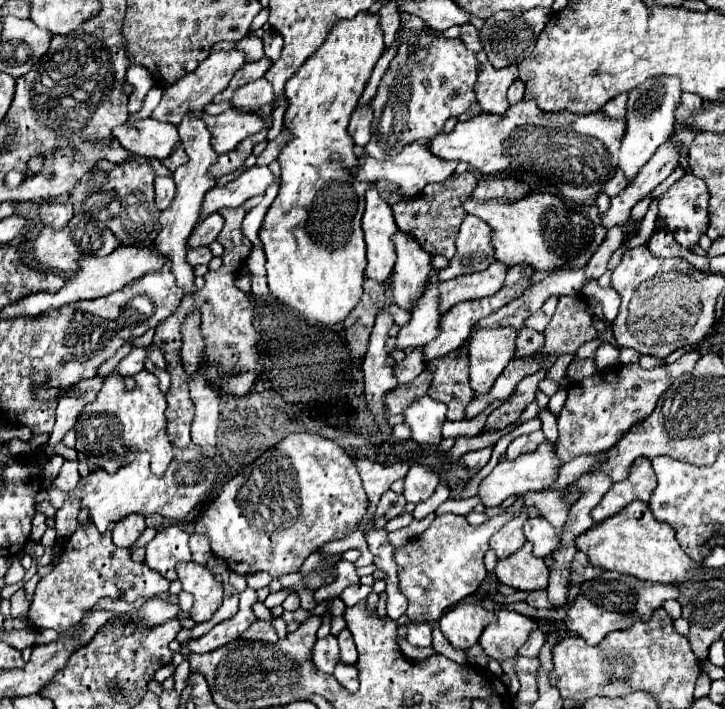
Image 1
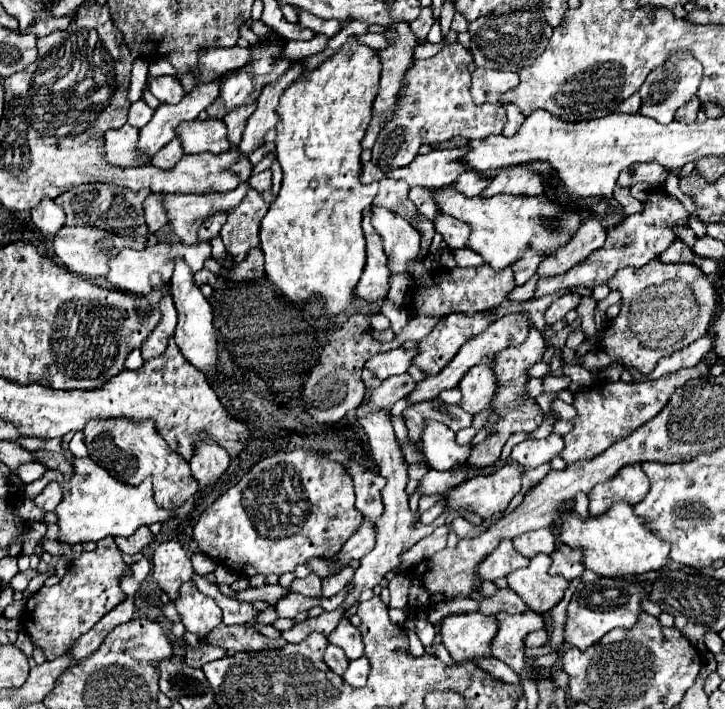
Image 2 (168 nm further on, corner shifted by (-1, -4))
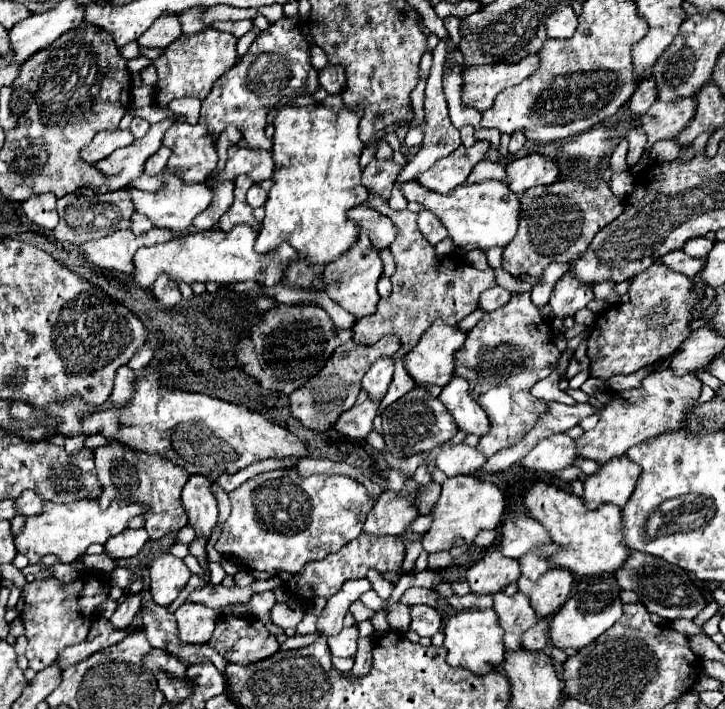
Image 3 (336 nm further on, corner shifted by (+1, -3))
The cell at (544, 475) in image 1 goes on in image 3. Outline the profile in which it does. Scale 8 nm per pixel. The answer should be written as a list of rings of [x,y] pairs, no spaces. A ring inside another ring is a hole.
[[[452,477],[442,483],[442,493],[432,509],[432,527],[426,533],[426,541],[422,541],[424,551],[448,551],[454,545],[454,537],[464,537],[464,543],[472,543],[478,531],[482,529],[496,529],[502,521],[504,513],[504,493],[502,489],[492,483],[490,479],[476,479],[476,477]]]

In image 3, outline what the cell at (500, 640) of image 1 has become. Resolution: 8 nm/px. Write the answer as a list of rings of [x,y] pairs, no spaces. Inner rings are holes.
[[[522,593],[494,595],[494,607],[498,613],[498,621],[504,633],[504,647],[506,651],[518,651],[522,647],[522,633],[538,623],[536,611],[530,607],[530,601]]]

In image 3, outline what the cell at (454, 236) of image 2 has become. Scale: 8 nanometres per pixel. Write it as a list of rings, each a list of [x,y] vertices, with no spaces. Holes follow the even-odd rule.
[[[422,209],[418,213],[418,229],[428,241],[442,241],[448,237],[448,229],[442,225],[442,221],[428,209]]]

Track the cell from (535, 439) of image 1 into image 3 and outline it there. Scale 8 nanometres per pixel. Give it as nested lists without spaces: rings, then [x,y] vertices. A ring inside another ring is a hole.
[[[556,433],[544,441],[540,441],[526,457],[520,459],[520,465],[532,471],[554,473],[572,465],[576,457],[574,439],[566,433]]]

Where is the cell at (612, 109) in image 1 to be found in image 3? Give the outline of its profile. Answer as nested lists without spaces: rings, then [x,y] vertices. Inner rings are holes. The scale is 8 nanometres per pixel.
[[[644,79],[644,81],[638,83],[636,93],[628,101],[628,107],[632,109],[632,113],[644,115],[654,101],[656,101],[656,85],[654,85],[654,79]]]

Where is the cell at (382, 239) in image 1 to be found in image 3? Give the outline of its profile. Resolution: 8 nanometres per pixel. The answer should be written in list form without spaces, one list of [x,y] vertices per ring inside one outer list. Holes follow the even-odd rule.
[[[360,229],[360,239],[358,239],[358,243],[354,245],[352,251],[354,251],[352,255],[342,255],[342,259],[330,263],[326,267],[324,279],[328,283],[326,291],[328,291],[330,299],[336,301],[348,313],[352,313],[352,315],[356,315],[360,319],[360,317],[366,317],[366,315],[374,313],[374,309],[376,309],[376,305],[380,301],[376,283],[378,283],[378,279],[382,275],[382,261],[380,261],[378,251],[372,247],[366,229]]]

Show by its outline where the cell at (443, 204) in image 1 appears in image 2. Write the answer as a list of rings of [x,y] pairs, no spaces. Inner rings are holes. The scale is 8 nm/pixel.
[[[466,170],[458,180],[456,180],[456,190],[466,194],[466,196],[478,196],[486,190],[490,182],[488,174],[476,174],[476,170]]]

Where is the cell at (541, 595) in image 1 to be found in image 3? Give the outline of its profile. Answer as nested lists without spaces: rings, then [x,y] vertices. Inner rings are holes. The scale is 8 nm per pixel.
[[[452,595],[446,599],[452,607],[456,607],[458,611],[464,611],[464,609],[490,609],[492,607],[492,597],[490,595]]]

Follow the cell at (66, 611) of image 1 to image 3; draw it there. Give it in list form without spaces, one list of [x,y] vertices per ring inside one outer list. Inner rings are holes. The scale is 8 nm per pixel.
[[[84,573],[82,579],[78,577],[70,583],[62,583],[58,579],[36,579],[32,583],[26,583],[22,623],[28,639],[28,665],[34,671],[42,671],[54,663],[54,657],[58,657],[58,649],[84,641],[92,621],[98,615],[98,607],[108,599],[108,593],[110,585],[102,583],[102,577],[98,577],[96,573]]]

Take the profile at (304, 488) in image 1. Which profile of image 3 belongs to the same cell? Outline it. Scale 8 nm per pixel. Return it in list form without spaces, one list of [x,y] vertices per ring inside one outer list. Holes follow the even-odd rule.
[[[282,467],[276,471],[268,471],[248,479],[244,485],[228,493],[232,501],[232,513],[222,527],[222,533],[216,541],[216,551],[222,555],[234,555],[242,561],[248,571],[268,571],[268,573],[298,573],[310,559],[322,559],[330,553],[336,553],[342,545],[356,539],[362,531],[362,521],[370,511],[370,497],[366,497],[366,489],[358,485],[348,475],[326,475],[314,473],[302,477],[292,467]]]

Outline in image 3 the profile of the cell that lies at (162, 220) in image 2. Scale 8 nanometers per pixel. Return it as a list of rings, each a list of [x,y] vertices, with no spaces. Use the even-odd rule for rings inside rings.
[[[134,213],[132,215],[132,225],[130,225],[130,229],[136,233],[136,235],[144,235],[146,231],[150,231],[154,225],[152,225],[152,221],[146,217],[146,215],[142,215],[142,213]]]

